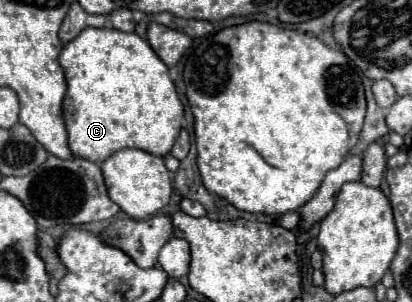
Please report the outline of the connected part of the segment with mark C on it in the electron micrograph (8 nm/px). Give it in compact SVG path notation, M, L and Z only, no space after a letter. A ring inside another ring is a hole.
M86 27L76 39L64 45L58 61L64 69L68 87L62 101L62 119L68 131L68 147L76 157L102 163L112 153L126 147L142 149L158 157L170 153L182 127L184 107L168 75L168 67L158 59L146 39L118 29Z

